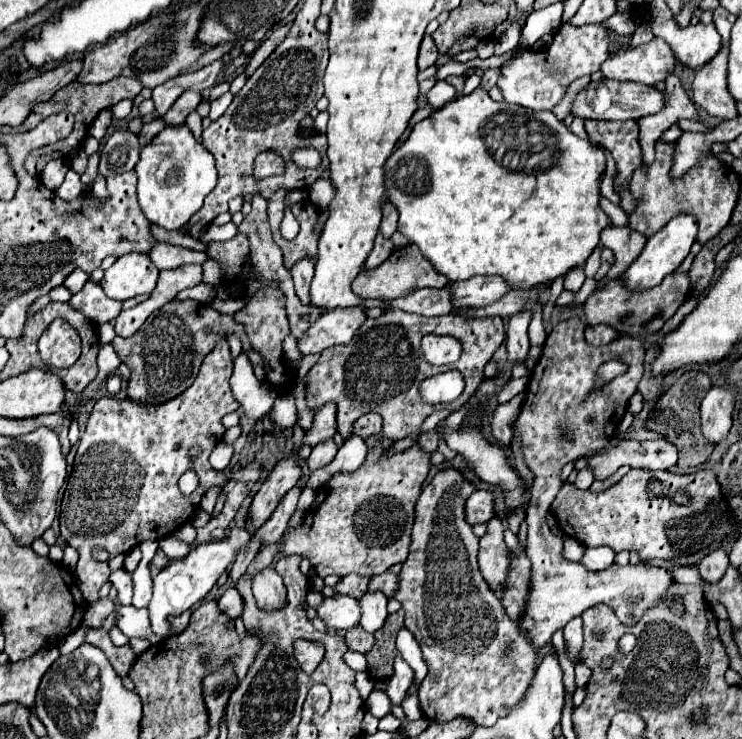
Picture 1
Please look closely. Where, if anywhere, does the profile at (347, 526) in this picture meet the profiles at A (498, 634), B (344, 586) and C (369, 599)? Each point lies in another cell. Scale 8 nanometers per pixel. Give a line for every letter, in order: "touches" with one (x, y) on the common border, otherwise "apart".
A: touches (412, 525)
B: touches (356, 574)
C: apart

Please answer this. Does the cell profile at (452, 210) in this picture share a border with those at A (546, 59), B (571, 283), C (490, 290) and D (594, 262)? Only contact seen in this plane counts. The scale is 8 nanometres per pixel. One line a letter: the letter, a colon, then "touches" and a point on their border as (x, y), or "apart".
A: touches (526, 108)
B: touches (573, 267)
C: touches (484, 274)
D: touches (590, 254)

